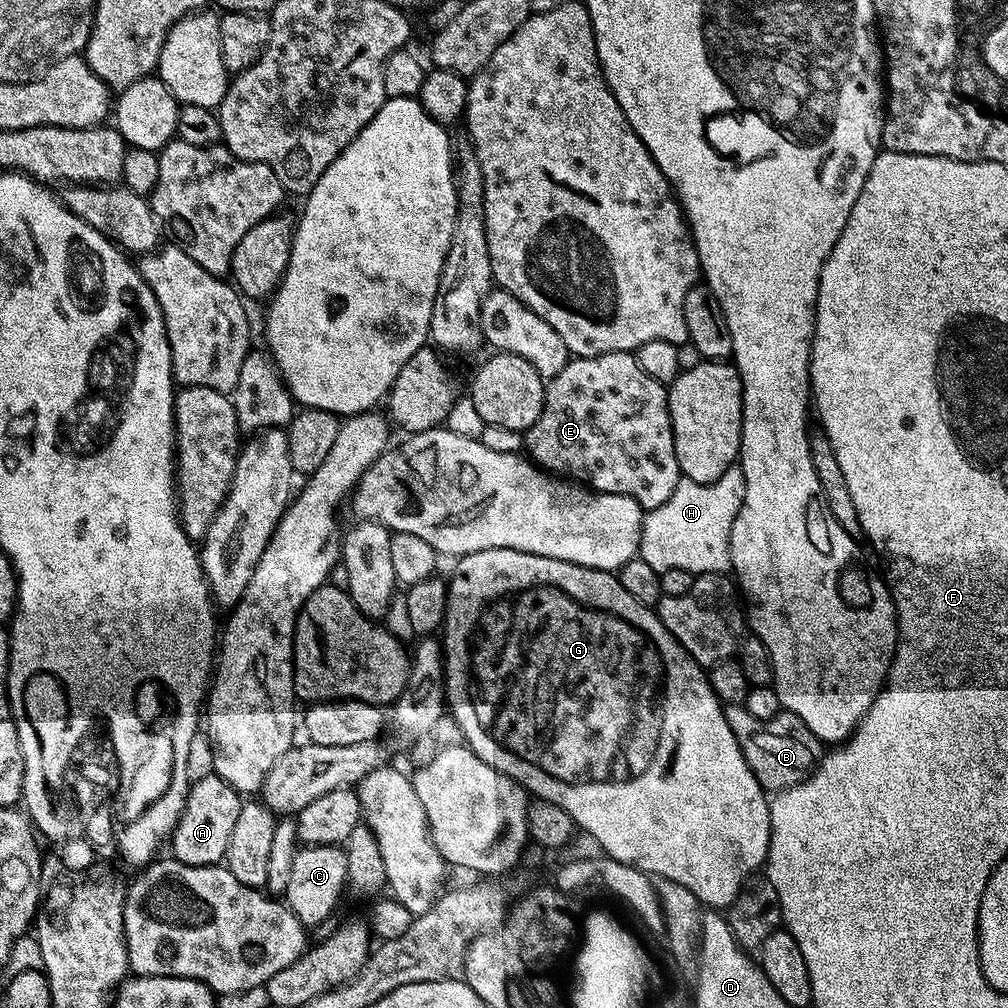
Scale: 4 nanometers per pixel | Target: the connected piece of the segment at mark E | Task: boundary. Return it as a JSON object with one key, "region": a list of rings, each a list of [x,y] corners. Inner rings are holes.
{"region":[[[631,352],[569,359],[568,365],[547,381],[542,410],[523,437],[527,455],[545,472],[598,492],[629,496],[645,510],[662,506],[682,478],[674,454],[668,389],[650,378]]]}

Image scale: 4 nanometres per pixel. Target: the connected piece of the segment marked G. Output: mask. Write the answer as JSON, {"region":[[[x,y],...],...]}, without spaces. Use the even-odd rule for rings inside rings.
{"region":[[[509,548],[471,552],[459,557],[455,564],[456,569],[452,572],[452,580],[450,576],[447,581],[448,609],[444,615],[442,629],[444,695],[447,711],[460,727],[466,747],[478,758],[482,758],[482,762],[486,762],[494,770],[516,781],[523,787],[525,793],[531,794],[535,799],[549,800],[562,806],[562,810],[570,814],[573,825],[579,831],[581,828],[582,831],[589,832],[608,851],[605,853],[611,859],[637,868],[639,872],[651,874],[662,880],[673,880],[686,886],[690,894],[700,899],[701,905],[708,907],[709,904],[712,907],[709,909],[729,908],[747,880],[765,867],[768,859],[768,843],[772,833],[770,800],[758,782],[758,778],[754,778],[734,738],[734,730],[730,730],[726,722],[724,705],[714,694],[705,669],[692,660],[687,650],[670,634],[670,630],[662,626],[659,616],[649,605],[637,602],[626,594],[626,590],[622,590],[619,579],[613,573]],[[470,658],[474,658],[472,674],[476,682],[476,702],[478,702],[474,710],[478,714],[480,706],[490,706],[494,714],[484,724],[486,730],[478,732],[484,738],[482,744],[476,742],[474,726],[466,714],[468,700],[466,700],[464,688],[468,680],[466,672],[470,674],[470,662],[472,662]]]}

